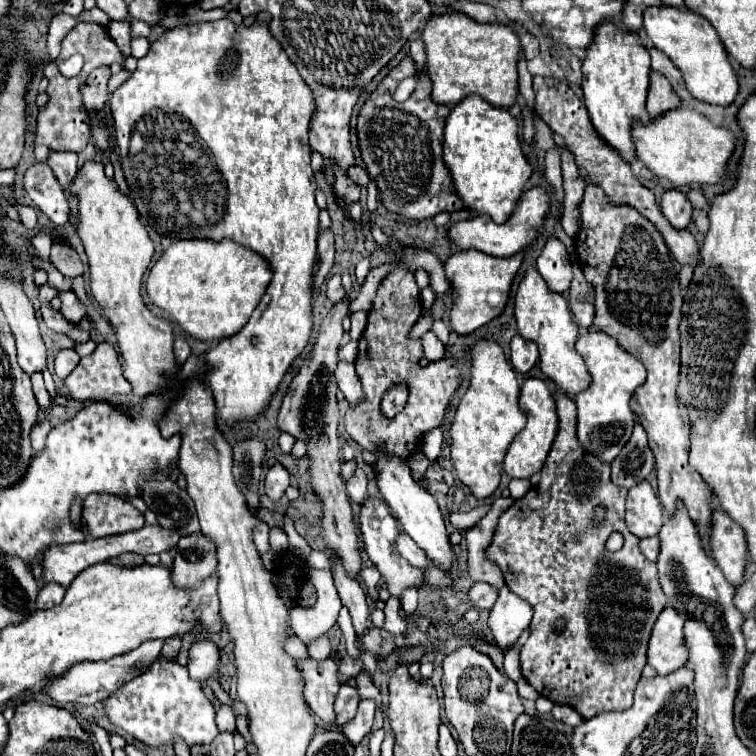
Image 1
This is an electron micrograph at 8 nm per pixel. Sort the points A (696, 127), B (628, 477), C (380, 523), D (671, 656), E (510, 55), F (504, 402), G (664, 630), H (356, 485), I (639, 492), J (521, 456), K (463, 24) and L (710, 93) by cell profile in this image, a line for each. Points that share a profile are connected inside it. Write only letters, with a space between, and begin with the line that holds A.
A
B
C
D G
E K
F
H
I
J
L

